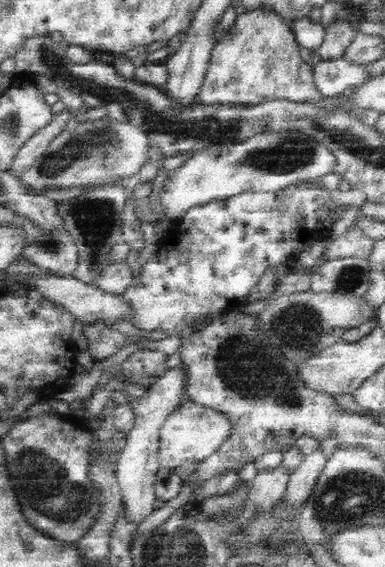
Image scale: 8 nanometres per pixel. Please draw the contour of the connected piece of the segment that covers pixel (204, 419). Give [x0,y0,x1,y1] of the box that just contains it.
[155,398,230,469]

